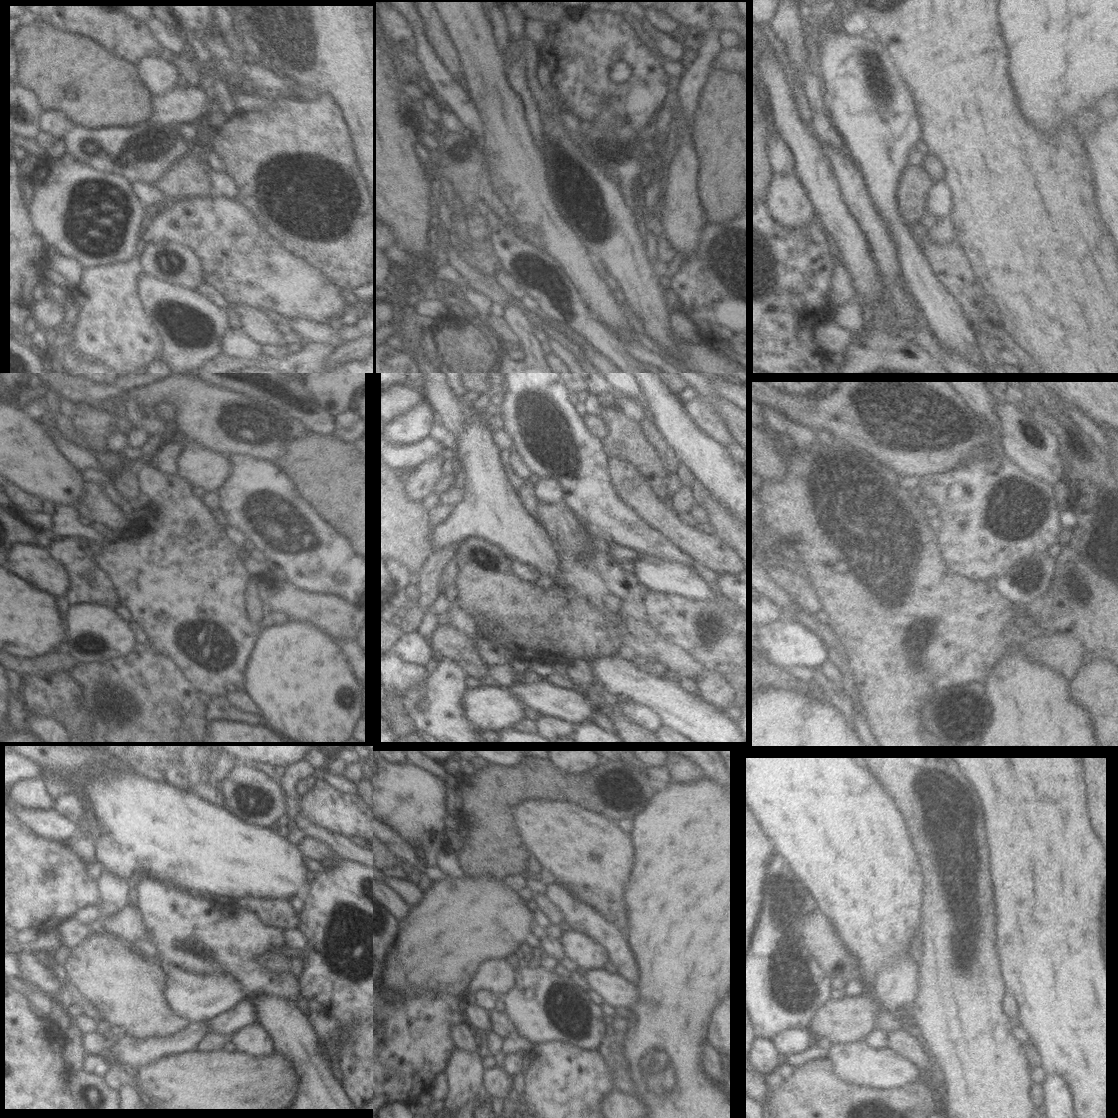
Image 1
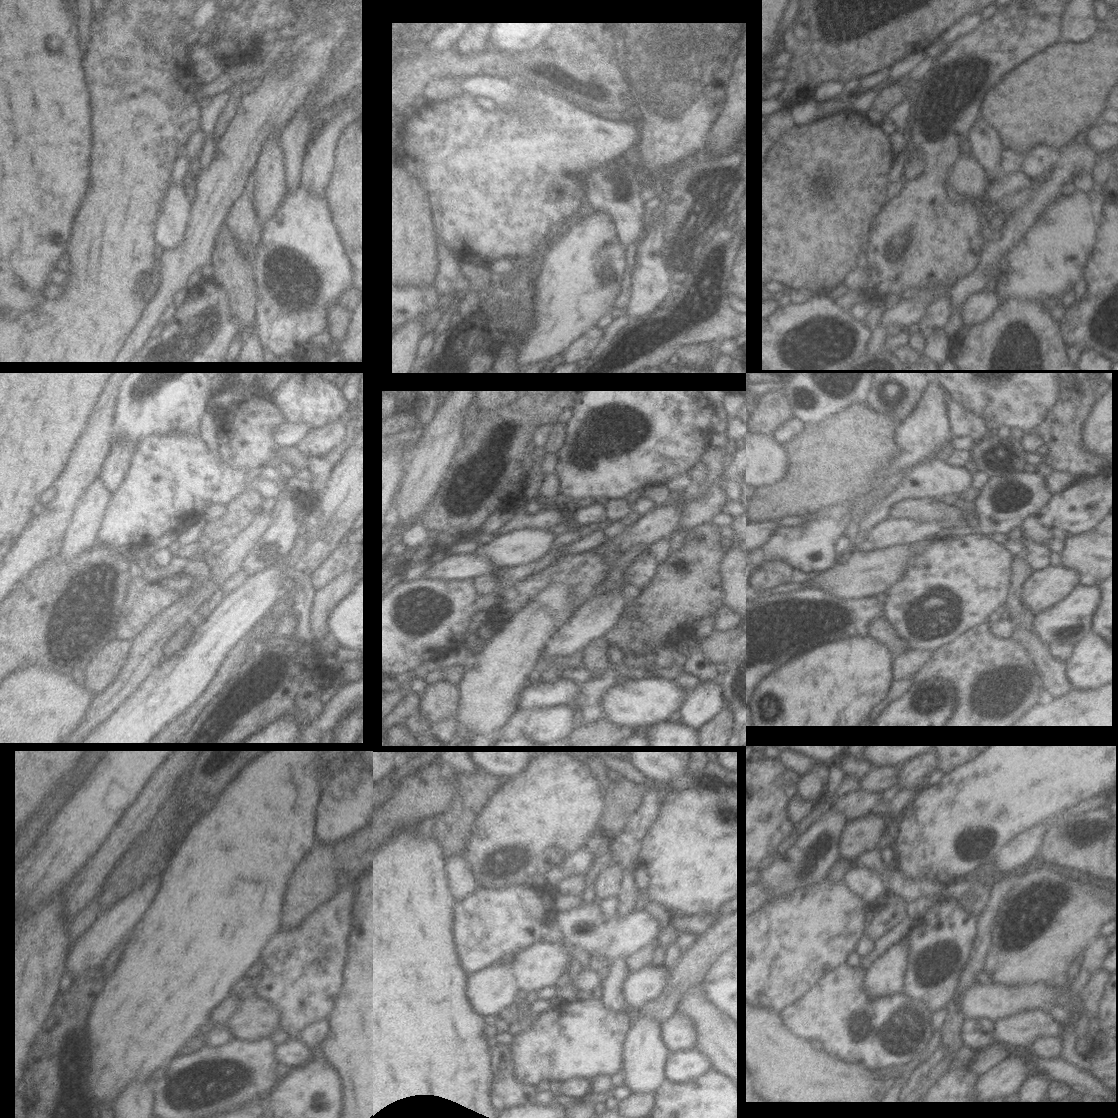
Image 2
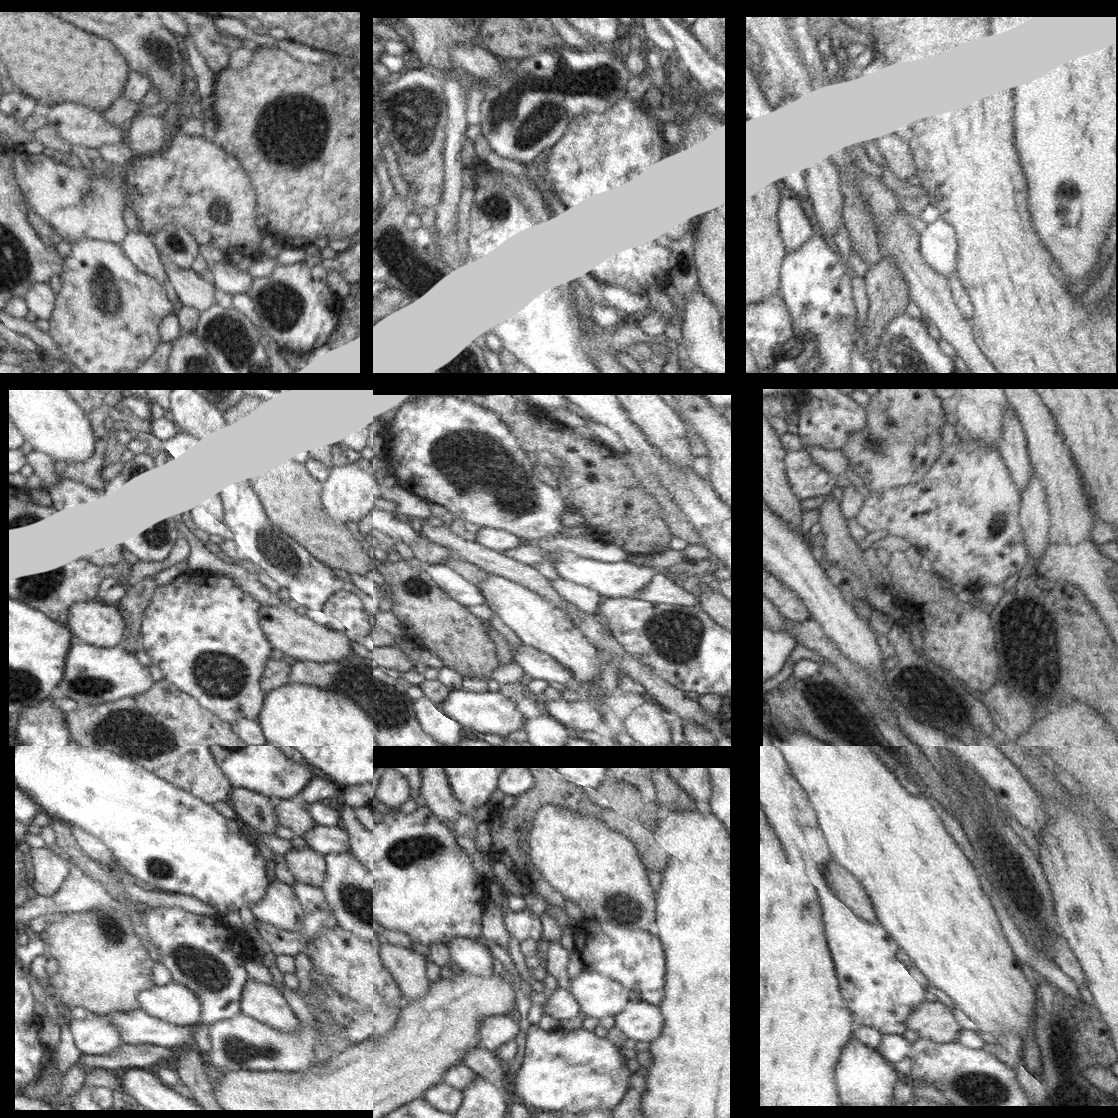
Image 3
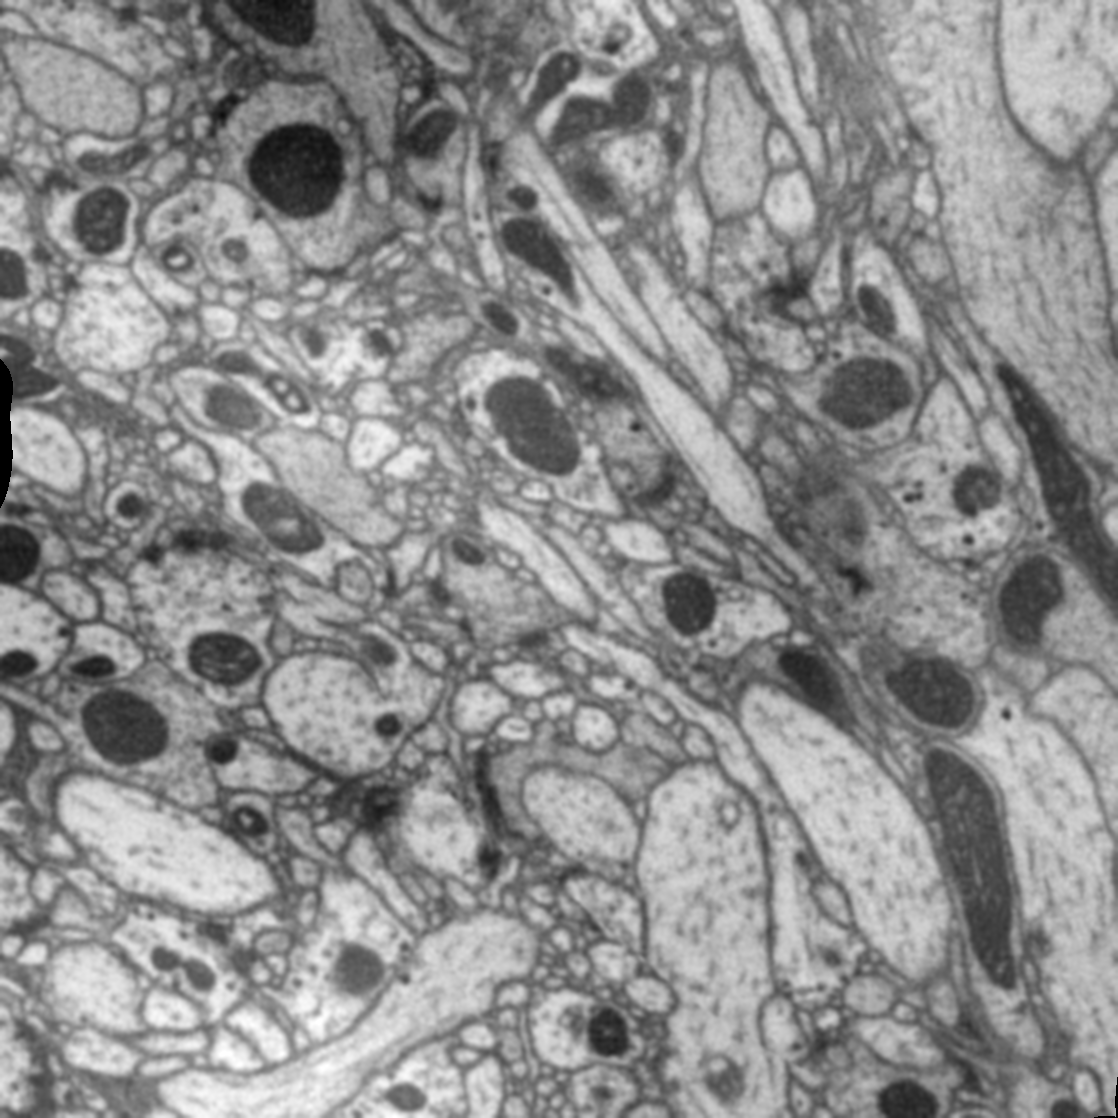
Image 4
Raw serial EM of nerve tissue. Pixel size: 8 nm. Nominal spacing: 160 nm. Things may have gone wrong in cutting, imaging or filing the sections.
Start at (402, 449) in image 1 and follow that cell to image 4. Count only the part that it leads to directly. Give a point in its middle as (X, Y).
(414, 461)

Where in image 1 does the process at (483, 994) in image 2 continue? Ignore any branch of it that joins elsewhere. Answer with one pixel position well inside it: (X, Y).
(613, 990)

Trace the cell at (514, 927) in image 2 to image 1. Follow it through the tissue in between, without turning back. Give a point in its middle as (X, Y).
(582, 917)

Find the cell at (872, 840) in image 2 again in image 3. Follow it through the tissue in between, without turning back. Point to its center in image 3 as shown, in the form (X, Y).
(306, 866)

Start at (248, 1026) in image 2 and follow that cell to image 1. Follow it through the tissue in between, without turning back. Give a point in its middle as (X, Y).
(850, 1019)

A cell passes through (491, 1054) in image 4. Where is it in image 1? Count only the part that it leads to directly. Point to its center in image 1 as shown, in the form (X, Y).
(464, 1072)

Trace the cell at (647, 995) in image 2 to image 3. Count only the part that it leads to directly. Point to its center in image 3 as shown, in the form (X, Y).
(495, 1030)

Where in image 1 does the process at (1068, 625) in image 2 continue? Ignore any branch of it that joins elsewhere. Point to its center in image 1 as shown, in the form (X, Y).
(96, 633)

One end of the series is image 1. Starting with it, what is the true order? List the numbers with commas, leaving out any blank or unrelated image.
1, 4, 3, 2

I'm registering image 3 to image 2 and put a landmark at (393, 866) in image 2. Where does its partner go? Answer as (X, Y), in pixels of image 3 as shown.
(715, 901)

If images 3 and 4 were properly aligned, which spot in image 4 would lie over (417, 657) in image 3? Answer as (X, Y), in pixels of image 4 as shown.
(443, 621)

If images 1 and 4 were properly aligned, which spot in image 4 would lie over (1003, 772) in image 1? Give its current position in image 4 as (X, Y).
(1010, 757)

